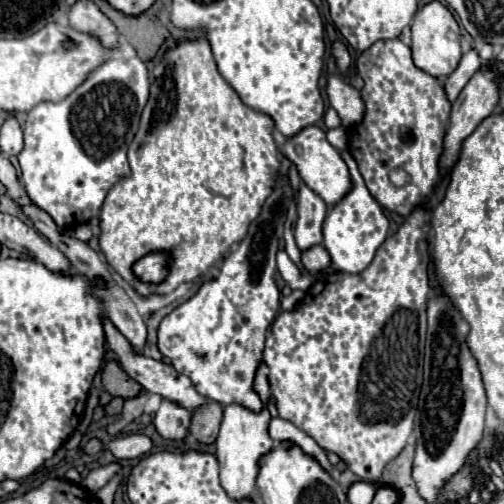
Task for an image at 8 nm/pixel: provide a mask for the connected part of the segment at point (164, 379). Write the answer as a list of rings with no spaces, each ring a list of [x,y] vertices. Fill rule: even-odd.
[[[103,317],[103,329],[105,329],[107,345],[111,347],[111,351],[115,351],[117,361],[119,361],[119,365],[123,367],[123,371],[129,373],[129,377],[133,377],[133,379],[135,379],[141,387],[145,387],[149,393],[157,393],[157,395],[161,395],[161,397],[165,397],[165,399],[169,399],[169,401],[175,401],[175,403],[183,405],[185,409],[197,409],[199,405],[203,405],[203,403],[207,401],[207,399],[203,399],[203,395],[199,395],[199,393],[193,389],[189,377],[177,373],[177,371],[175,371],[171,365],[167,365],[167,363],[161,363],[161,361],[155,361],[155,359],[151,359],[151,357],[145,357],[145,355],[137,353],[137,351],[133,349],[133,345],[129,345],[129,341],[119,333],[119,329],[117,329],[107,317]]]

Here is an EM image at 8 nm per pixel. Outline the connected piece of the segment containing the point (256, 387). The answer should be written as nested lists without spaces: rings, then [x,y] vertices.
[[[261,361],[261,365],[257,367],[257,373],[255,373],[255,379],[253,379],[253,391],[261,397],[263,409],[259,413],[253,413],[251,409],[245,409],[243,405],[237,405],[237,403],[227,405],[225,413],[223,413],[221,431],[215,441],[217,459],[221,465],[221,485],[227,491],[227,495],[233,497],[235,501],[241,501],[243,497],[253,497],[255,479],[257,479],[257,471],[259,471],[259,459],[261,459],[261,455],[271,451],[275,445],[275,441],[269,437],[271,413],[267,409],[267,403],[271,399],[271,385],[269,385],[267,373],[269,373],[269,369],[265,369],[265,363]]]

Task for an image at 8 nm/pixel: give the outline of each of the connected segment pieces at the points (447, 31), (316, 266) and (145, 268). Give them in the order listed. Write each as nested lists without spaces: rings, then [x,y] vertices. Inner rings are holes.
[[[429,1],[425,7],[421,7],[415,13],[413,23],[411,23],[411,51],[413,51],[415,65],[437,79],[449,77],[451,71],[459,65],[459,59],[461,59],[459,25],[453,13],[443,3]]]
[[[315,245],[315,247],[311,247],[309,251],[305,251],[305,253],[301,255],[301,259],[303,259],[303,265],[305,265],[309,271],[313,271],[313,273],[327,269],[329,263],[331,263],[329,253],[327,253],[321,245]]]
[[[149,253],[143,259],[139,259],[133,265],[133,273],[147,283],[159,283],[167,277],[169,273],[169,255],[167,253]]]

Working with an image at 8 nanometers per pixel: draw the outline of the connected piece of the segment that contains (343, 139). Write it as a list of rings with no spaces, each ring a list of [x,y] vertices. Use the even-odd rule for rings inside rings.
[[[343,127],[329,129],[329,131],[327,131],[327,141],[329,141],[335,149],[339,149],[339,151],[347,149],[347,133],[345,133],[345,129],[343,129]]]

